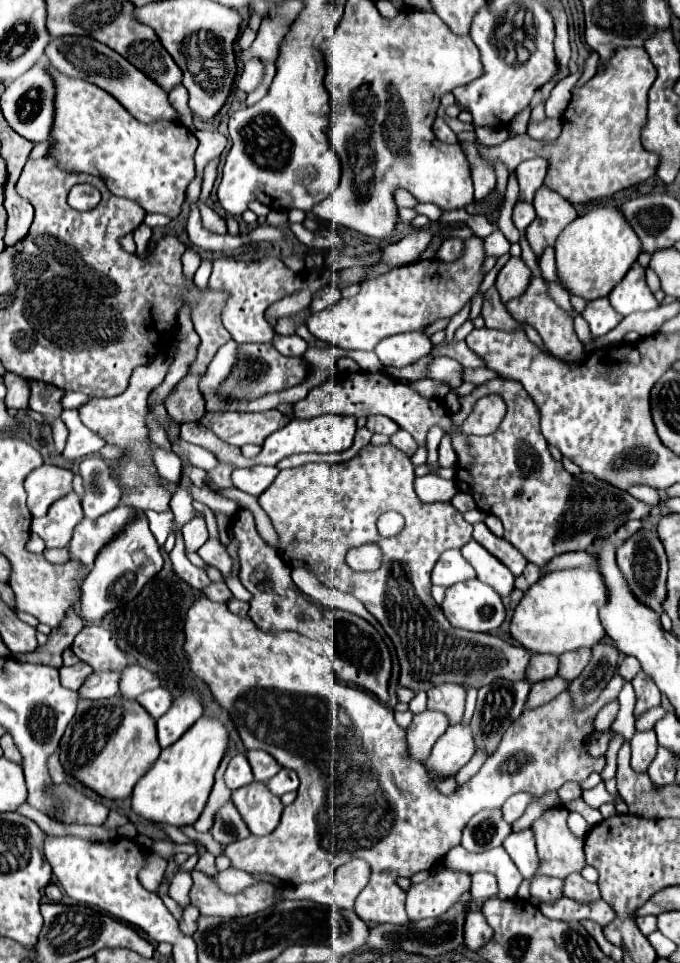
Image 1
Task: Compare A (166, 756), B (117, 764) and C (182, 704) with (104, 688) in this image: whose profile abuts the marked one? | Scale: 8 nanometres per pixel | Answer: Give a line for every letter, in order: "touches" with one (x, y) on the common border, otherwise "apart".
A: apart
B: touches (99, 698)
C: apart

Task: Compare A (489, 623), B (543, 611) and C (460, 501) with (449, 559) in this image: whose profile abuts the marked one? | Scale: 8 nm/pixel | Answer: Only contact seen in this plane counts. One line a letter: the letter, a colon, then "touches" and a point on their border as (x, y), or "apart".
A: touches (460, 582)
B: apart
C: apart

